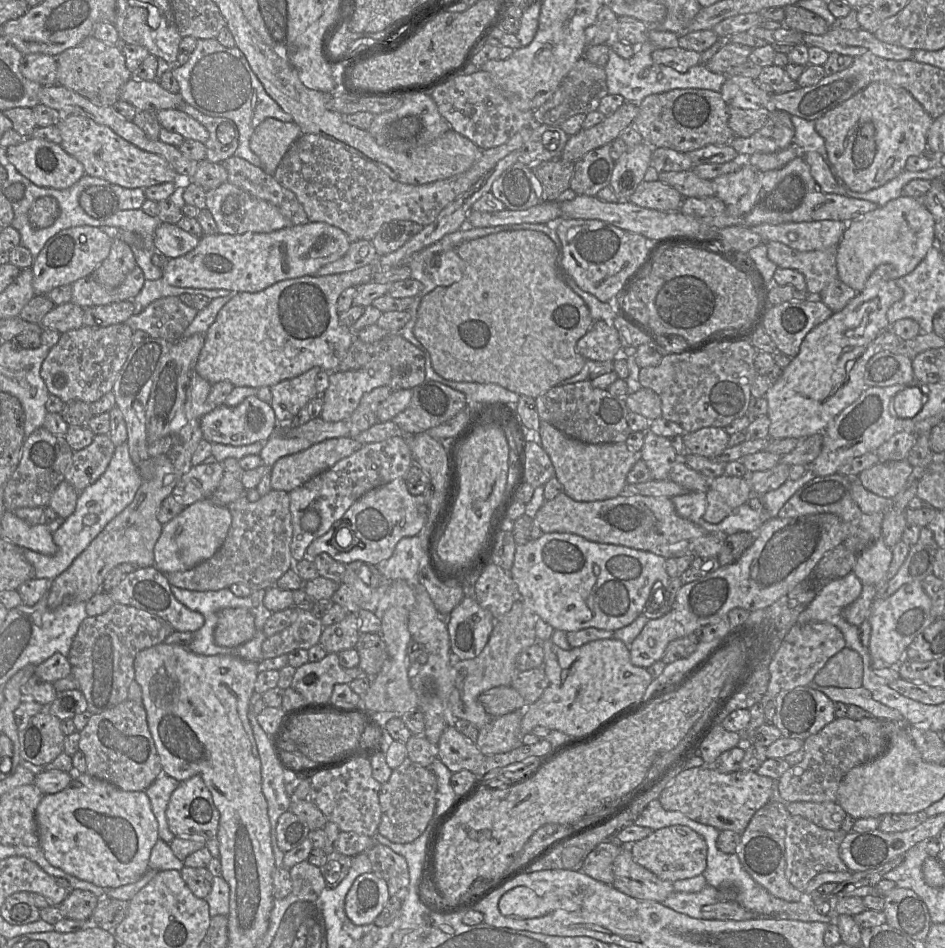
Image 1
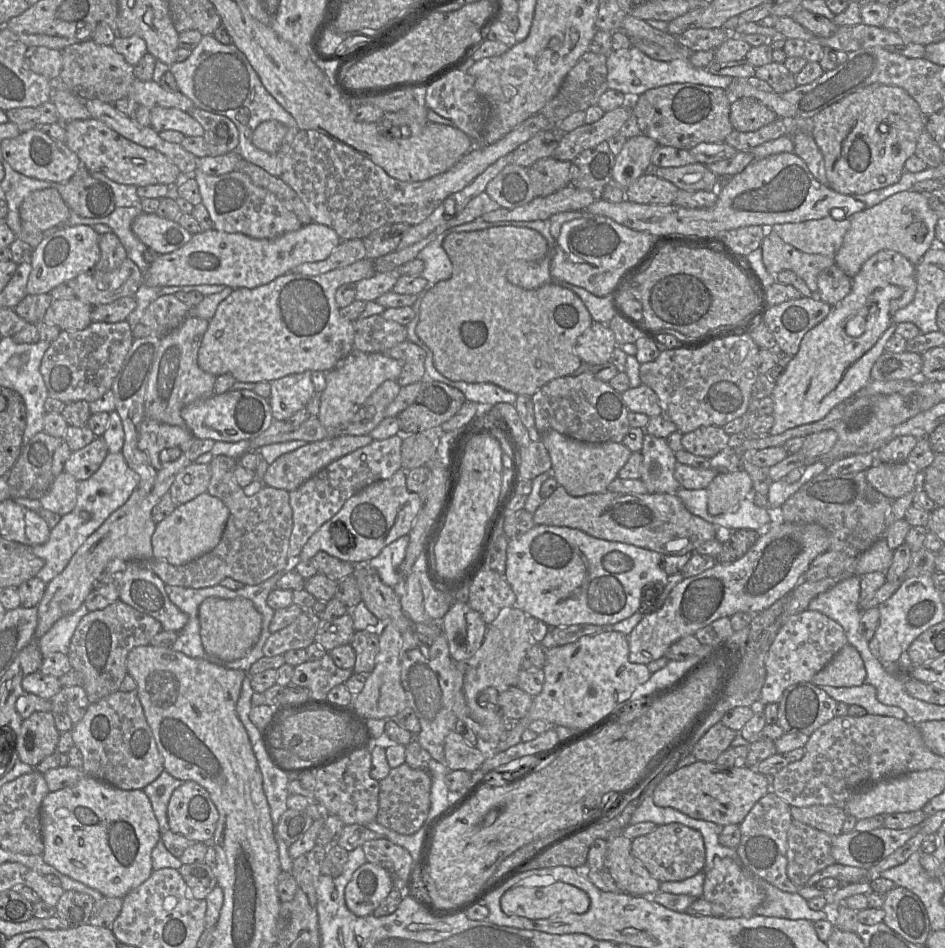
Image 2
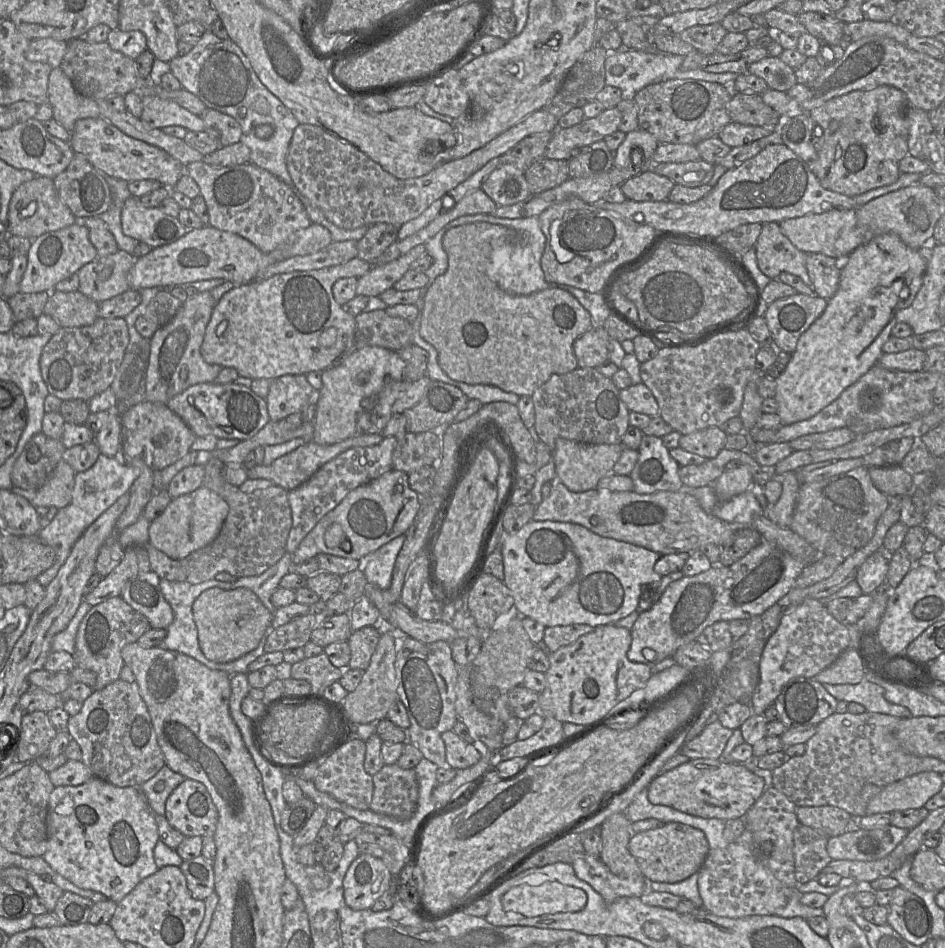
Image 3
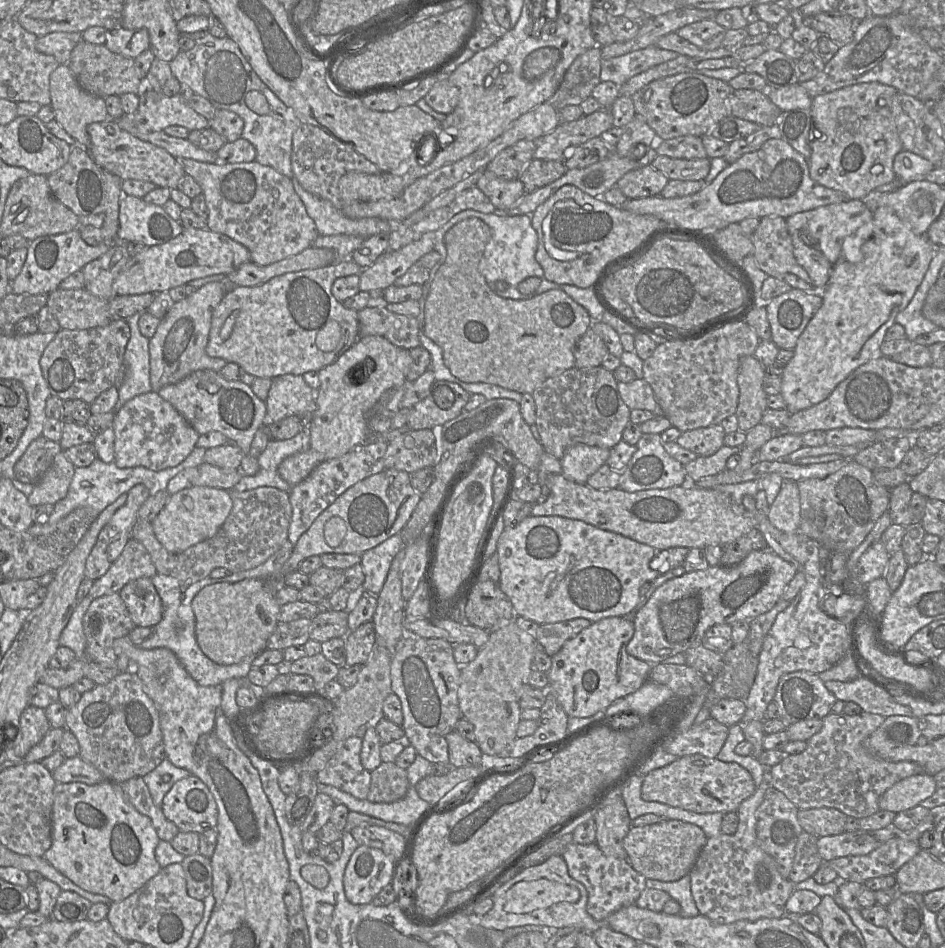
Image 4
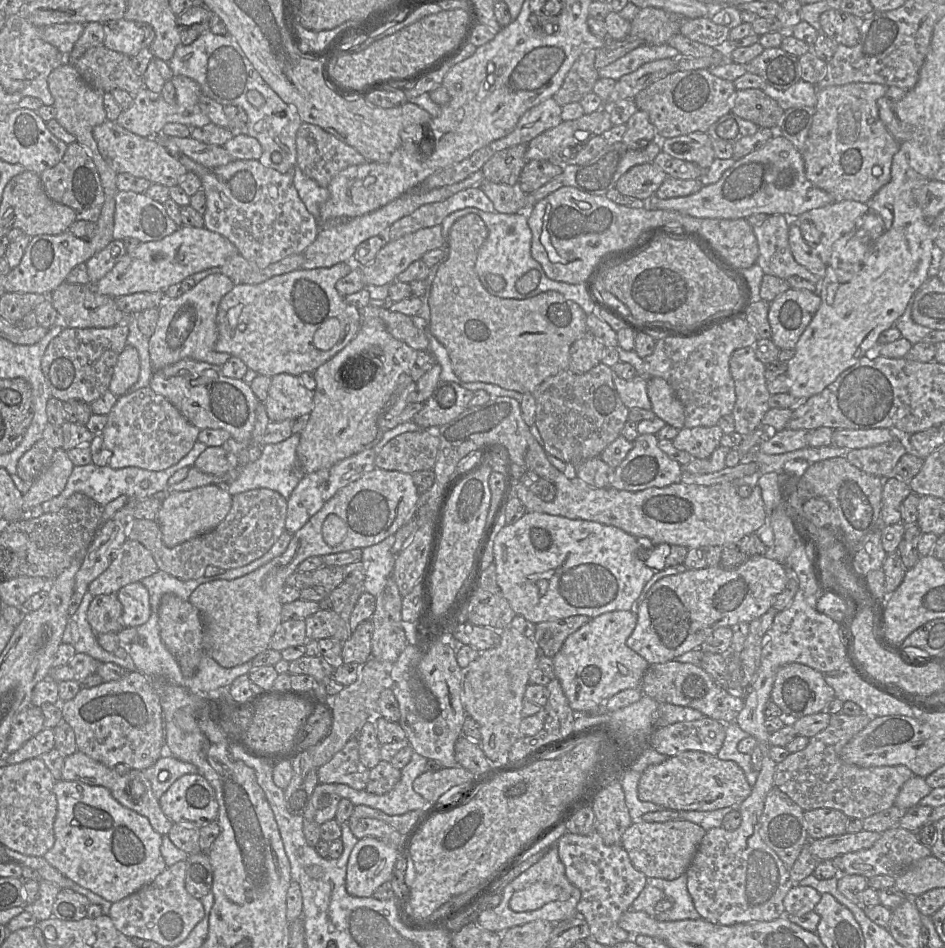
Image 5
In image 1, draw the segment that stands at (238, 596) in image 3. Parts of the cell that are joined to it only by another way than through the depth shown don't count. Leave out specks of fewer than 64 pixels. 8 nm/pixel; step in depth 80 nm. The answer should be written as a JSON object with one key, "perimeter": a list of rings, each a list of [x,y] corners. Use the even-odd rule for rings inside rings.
{"perimeter":[[[225,608],[217,613],[214,641],[223,647],[237,647],[255,635],[254,616],[246,608]]]}

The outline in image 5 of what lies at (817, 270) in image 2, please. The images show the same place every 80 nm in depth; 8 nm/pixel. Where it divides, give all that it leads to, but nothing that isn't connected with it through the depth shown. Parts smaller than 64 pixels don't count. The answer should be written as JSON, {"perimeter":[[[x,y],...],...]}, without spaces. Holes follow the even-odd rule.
{"perimeter":[[[782,214],[768,215],[763,223],[752,226],[759,249],[757,264],[767,275],[784,280],[799,276],[818,285],[821,279],[793,257],[788,239],[790,220]]]}

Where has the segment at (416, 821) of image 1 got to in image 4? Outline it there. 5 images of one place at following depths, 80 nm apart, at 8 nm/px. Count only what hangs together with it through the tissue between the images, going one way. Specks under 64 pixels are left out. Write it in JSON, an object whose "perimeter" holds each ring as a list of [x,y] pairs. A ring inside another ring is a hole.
{"perimeter":[[[382,762],[371,771],[367,800],[373,803],[392,803],[402,799],[409,788],[407,772],[394,762]]]}

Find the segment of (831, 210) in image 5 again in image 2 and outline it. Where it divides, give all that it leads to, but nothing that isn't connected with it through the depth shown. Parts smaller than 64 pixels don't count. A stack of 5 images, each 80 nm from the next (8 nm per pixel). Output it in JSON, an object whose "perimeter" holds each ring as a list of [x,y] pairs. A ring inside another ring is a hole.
{"perimeter":[[[830,215],[797,223],[775,224],[767,230],[772,230],[802,252],[835,256],[850,225],[850,218],[836,220]]]}

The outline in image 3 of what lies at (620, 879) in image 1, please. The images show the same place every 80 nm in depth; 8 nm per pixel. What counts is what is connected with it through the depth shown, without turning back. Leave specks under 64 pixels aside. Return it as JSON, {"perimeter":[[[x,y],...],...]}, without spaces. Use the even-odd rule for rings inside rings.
{"perimeter":[[[625,813],[612,814],[601,824],[600,829],[602,839],[600,859],[609,870],[619,877],[644,877],[628,850],[629,840],[635,833]]]}

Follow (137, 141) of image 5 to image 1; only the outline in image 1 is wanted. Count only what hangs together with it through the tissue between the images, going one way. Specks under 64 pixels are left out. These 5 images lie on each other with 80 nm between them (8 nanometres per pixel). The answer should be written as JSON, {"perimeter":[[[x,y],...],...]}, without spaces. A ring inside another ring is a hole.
{"perimeter":[[[62,116],[57,124],[61,135],[61,147],[80,162],[85,173],[123,188],[134,189],[174,182],[177,173],[159,155],[146,152],[126,141],[110,128],[97,124],[84,116]]]}

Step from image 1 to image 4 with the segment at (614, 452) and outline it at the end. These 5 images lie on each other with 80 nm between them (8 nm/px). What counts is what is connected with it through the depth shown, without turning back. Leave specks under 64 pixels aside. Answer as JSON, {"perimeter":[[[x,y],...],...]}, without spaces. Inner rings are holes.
{"perimeter":[[[586,444],[569,447],[561,458],[562,475],[575,483],[586,484],[588,478],[606,464],[610,449]]]}

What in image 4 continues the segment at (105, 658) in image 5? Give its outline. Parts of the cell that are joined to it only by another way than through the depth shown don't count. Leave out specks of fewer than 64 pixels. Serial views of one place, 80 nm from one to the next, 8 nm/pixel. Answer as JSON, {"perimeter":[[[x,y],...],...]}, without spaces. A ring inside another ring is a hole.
{"perimeter":[[[85,597],[83,601],[76,606],[74,609],[65,629],[62,631],[60,638],[59,638],[59,645],[61,647],[70,648],[74,654],[76,655],[77,659],[86,659],[90,661],[86,656],[86,637],[83,630],[83,618],[92,603],[92,599],[90,597]]]}

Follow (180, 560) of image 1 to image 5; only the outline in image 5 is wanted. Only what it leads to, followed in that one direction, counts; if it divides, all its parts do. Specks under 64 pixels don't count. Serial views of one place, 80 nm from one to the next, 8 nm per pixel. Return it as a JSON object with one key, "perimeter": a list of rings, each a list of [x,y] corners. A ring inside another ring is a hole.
{"perimeter":[[[217,484],[168,493],[157,516],[163,543],[172,548],[213,530],[225,519],[231,507],[232,496],[225,486]]]}

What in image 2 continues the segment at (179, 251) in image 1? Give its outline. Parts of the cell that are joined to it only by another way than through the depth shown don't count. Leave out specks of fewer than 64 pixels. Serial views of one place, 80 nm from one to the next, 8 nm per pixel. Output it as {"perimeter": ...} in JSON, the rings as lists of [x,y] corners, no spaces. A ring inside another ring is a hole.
{"perimeter":[[[141,212],[132,222],[132,232],[147,248],[159,255],[171,253],[190,241],[192,234],[176,221],[159,217],[156,213]]]}

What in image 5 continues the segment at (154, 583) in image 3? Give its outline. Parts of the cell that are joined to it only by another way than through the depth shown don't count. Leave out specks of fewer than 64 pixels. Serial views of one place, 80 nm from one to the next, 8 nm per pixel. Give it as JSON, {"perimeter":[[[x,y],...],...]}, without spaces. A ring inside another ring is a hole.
{"perimeter":[[[141,582],[121,588],[117,592],[117,598],[123,607],[124,628],[138,627],[149,620],[151,615],[149,592]]]}

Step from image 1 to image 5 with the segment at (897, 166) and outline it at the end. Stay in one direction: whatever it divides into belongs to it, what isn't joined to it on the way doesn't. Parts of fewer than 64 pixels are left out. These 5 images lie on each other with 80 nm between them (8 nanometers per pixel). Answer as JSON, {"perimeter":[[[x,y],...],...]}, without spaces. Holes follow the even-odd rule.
{"perimeter":[[[856,82],[817,90],[815,114],[802,156],[807,179],[829,193],[834,202],[852,200],[868,204],[880,188],[891,180],[892,160],[900,143],[881,121],[877,103],[879,98],[885,96],[888,87],[878,83]],[[875,165],[882,167],[883,172],[879,176],[872,174]]]}

